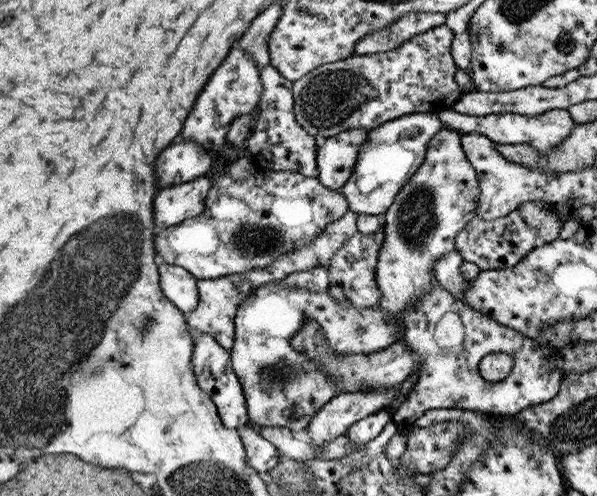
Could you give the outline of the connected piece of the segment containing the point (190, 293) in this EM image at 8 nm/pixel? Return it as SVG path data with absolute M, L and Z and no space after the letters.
M162 261L159 274L161 275L160 286L162 286L162 290L184 315L198 307L198 279L189 271L186 271L183 267Z

